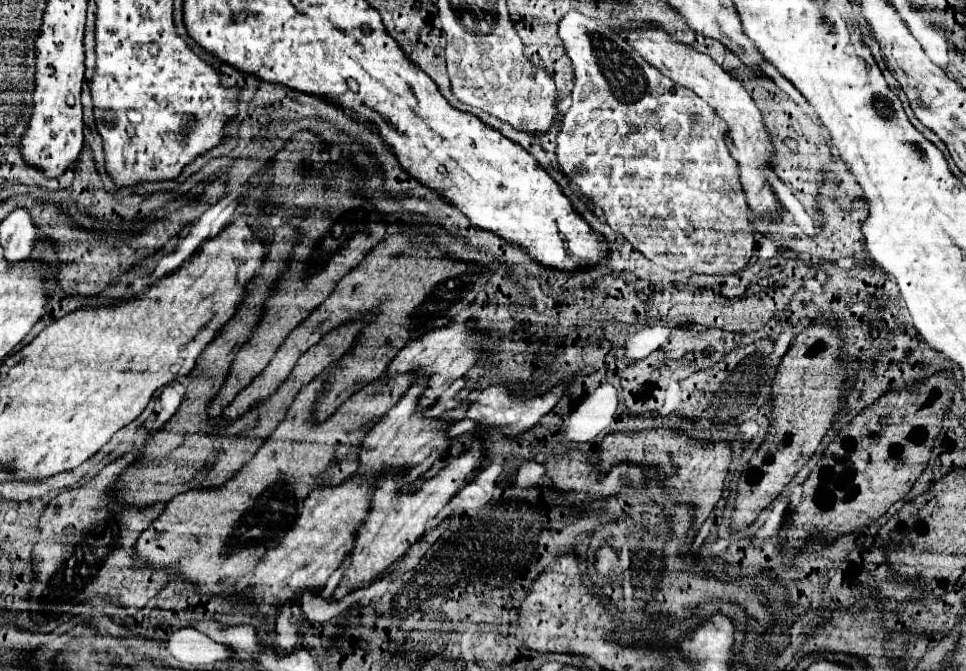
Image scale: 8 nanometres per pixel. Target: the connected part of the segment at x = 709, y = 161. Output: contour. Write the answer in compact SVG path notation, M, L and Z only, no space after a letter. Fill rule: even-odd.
M570 11L562 19L562 23L558 27L558 35L566 47L568 57L572 59L574 73L576 73L576 85L572 91L572 105L564 113L560 133L558 133L558 149L556 149L560 169L566 173L566 177L570 177L592 203L596 203L604 209L606 223L610 225L610 229L620 233L628 243L632 243L632 247L636 251L640 251L652 263L656 263L672 273L692 271L692 273L700 273L700 275L736 275L738 271L742 271L748 265L750 257L754 255L756 241L754 241L750 213L746 207L744 189L740 185L738 161L730 155L730 151L726 147L726 135L728 135L730 127L716 115L716 111L704 99L700 99L692 91L686 91L684 87L678 87L670 77L662 75L658 69L654 69L650 63L646 63L622 37L614 35L612 31L600 29L594 19L584 17L578 11Z

